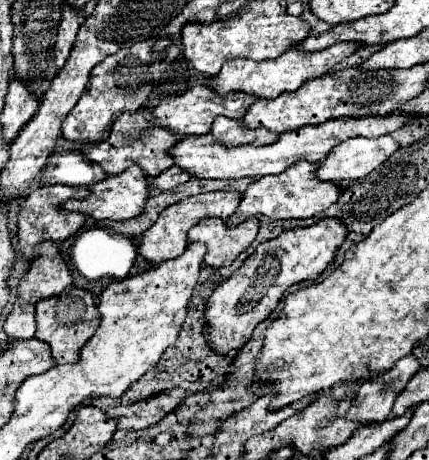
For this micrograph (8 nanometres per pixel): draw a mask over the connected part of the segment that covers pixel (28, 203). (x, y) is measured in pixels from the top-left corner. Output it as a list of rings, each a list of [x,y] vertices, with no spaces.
[[[48,185],[32,191],[22,203],[20,203],[20,215],[18,215],[18,247],[22,255],[32,261],[34,259],[34,245],[40,241],[66,241],[70,235],[74,235],[86,221],[86,215],[70,213],[60,209],[60,203],[68,199],[82,199],[88,197],[90,189],[78,189],[68,185]]]

